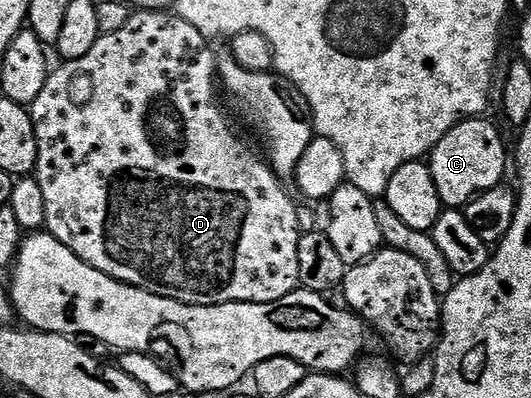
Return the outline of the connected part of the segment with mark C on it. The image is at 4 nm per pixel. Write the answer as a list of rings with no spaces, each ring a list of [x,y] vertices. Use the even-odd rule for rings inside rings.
[[[477,116],[475,118],[465,118],[463,122],[458,122],[450,132],[438,140],[438,144],[430,152],[427,159],[430,172],[434,176],[434,188],[438,188],[438,196],[441,203],[448,208],[463,208],[476,197],[477,194],[486,192],[494,186],[499,186],[505,181],[504,165],[509,165],[510,158],[504,155],[504,138],[496,131],[496,126],[492,122],[487,122],[487,117]]]

